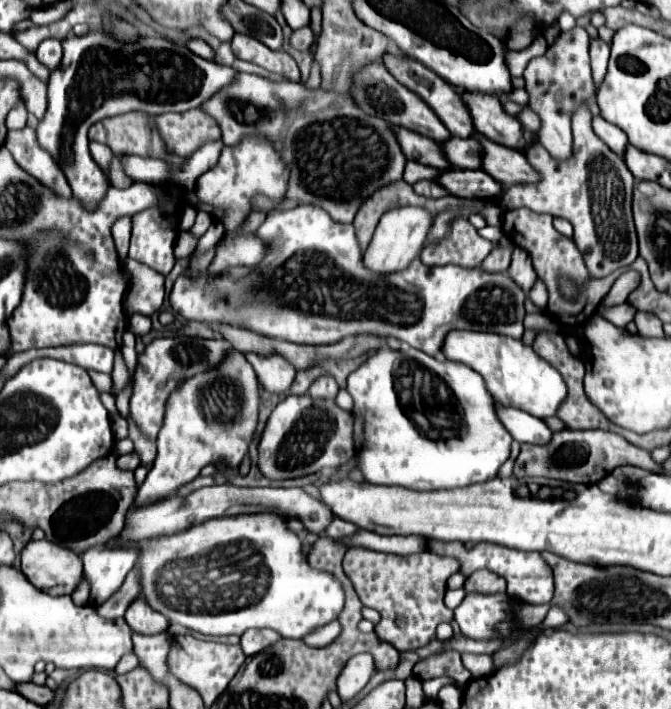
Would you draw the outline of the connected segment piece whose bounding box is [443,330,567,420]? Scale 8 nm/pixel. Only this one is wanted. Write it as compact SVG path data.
M453 330L445 338L443 354L447 360L463 362L471 366L475 372L479 372L487 382L489 394L501 406L513 406L545 420L555 416L559 406L567 398L567 388L561 374L555 368L551 368L549 362L539 358L539 354L535 354L535 350L527 346L523 340L491 332Z

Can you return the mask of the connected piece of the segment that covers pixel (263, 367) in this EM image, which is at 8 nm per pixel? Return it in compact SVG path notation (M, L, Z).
M249 352L249 354L245 354L245 358L253 366L261 388L267 390L269 394L283 394L283 392L287 392L291 382L295 380L293 366L281 356L277 356L277 358L275 356L261 358L261 356Z

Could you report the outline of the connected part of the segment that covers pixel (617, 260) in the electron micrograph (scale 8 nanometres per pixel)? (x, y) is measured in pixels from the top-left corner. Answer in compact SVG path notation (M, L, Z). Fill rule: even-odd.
M589 104L575 108L571 116L573 126L573 156L565 162L551 158L547 150L533 144L525 156L531 166L543 176L539 184L509 186L501 198L503 208L529 208L539 214L551 214L565 218L573 224L573 242L581 250L591 278L601 278L617 268L633 264L639 256L637 234L631 214L631 198L635 178L621 156L605 146L605 142L593 132L593 116Z

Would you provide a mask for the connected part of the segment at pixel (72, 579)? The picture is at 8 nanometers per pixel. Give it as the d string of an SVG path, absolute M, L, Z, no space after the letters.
M47 540L29 542L23 548L21 570L33 586L51 596L73 594L83 580L81 558Z

